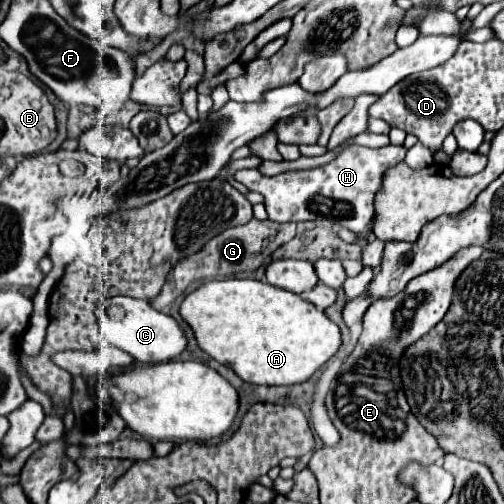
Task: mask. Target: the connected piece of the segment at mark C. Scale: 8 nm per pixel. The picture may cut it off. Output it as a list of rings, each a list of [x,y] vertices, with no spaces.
[[[123,295],[121,297],[109,297],[97,305],[95,315],[97,315],[103,337],[111,345],[127,351],[139,363],[171,361],[179,353],[183,353],[187,347],[185,333],[181,331],[177,321],[171,315],[155,311],[147,301],[123,297]]]

